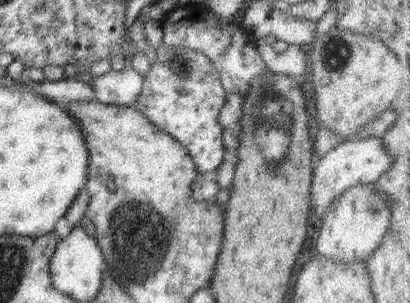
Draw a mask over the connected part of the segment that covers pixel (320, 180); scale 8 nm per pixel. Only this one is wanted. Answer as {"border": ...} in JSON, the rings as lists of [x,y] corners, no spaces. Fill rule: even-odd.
{"border":[[[380,136],[339,142],[334,149],[315,159],[312,183],[309,188],[313,213],[324,217],[329,205],[333,204],[339,196],[358,184],[368,185],[378,181],[382,174],[388,172],[394,161],[394,156],[387,152]]]}

